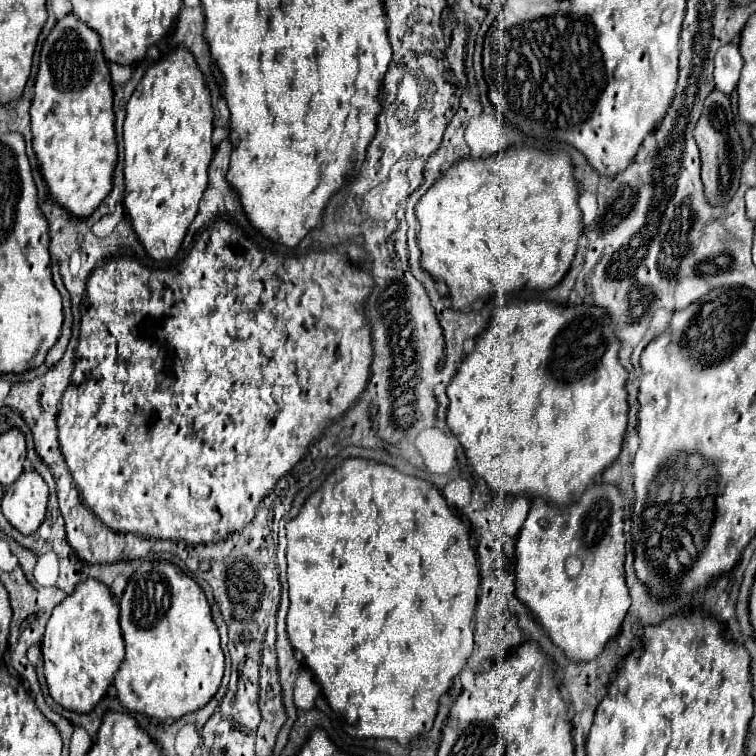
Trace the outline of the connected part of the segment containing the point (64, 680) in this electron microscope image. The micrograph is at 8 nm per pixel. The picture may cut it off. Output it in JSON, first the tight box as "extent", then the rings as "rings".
{"extent":[41,580,125,714],"rings":[[[95,580],[77,584],[75,592],[55,606],[45,628],[41,652],[49,696],[65,710],[79,714],[91,712],[107,692],[125,658],[119,606],[111,590]]]}

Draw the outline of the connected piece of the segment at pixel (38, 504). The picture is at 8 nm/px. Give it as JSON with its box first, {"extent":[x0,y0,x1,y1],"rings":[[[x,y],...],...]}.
{"extent":[3,470,49,534],"rings":[[[35,470],[23,472],[3,496],[3,514],[9,524],[13,524],[21,534],[33,534],[45,518],[47,494],[49,488]]]}

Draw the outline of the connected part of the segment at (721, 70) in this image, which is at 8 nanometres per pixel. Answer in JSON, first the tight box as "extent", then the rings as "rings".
{"extent":[715,44,743,94],"rings":[[[733,44],[723,46],[715,56],[715,84],[723,94],[731,94],[739,82],[743,60],[739,48]]]}

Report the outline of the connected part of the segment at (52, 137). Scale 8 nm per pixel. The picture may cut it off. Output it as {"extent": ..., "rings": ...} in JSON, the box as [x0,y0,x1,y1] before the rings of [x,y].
{"extent":[31,14,117,218],"rings":[[[73,14],[55,24],[41,50],[41,64],[35,80],[35,96],[31,102],[31,132],[33,150],[39,160],[43,180],[49,188],[49,196],[65,206],[73,218],[89,218],[103,198],[111,192],[113,170],[117,164],[115,142],[115,114],[113,114],[113,88],[109,66],[101,52],[101,40],[95,30],[79,22]]]}

